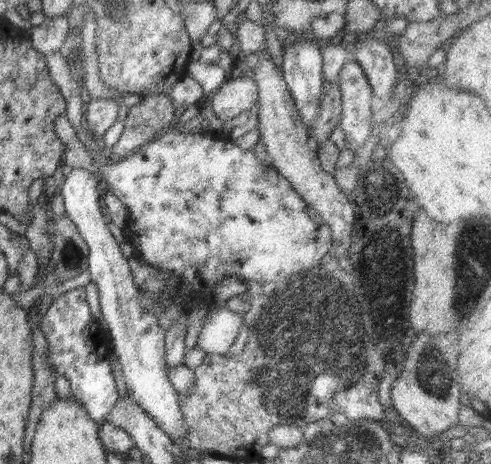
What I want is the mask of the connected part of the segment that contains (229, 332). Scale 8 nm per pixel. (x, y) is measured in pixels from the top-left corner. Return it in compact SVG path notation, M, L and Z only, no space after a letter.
M220 304L203 320L196 346L207 354L228 354L242 322L242 315Z

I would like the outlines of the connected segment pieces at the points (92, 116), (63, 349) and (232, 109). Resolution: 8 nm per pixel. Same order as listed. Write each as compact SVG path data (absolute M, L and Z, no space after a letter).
M96 98L90 100L86 106L86 122L88 130L97 139L104 137L104 134L118 120L119 105L112 98Z
M85 287L64 292L45 307L46 314L41 318L40 326L47 339L49 364L57 375L68 378L72 398L100 425L119 399L112 366L108 361L113 352L113 342L101 322L92 315L86 301Z
M250 75L234 80L228 77L220 89L210 96L211 110L223 122L236 120L244 111L250 110L257 99L257 85Z

